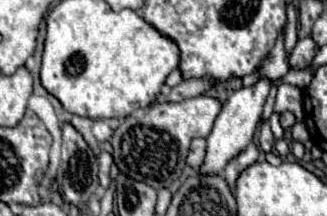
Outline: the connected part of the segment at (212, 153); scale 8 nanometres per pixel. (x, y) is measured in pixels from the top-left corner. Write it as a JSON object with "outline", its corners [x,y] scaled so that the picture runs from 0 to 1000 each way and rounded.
{"outline":[[[792,356],[792,375],[768,403],[737,403],[731,421],[719,421],[676,495],[664,551],[657,551],[657,579],[651,579],[651,606],[639,616],[633,634],[633,718],[627,718],[627,745],[615,764],[615,801],[682,801],[688,764],[725,718],[737,708],[737,690],[749,690],[749,671],[761,671],[761,653],[774,644],[780,625],[780,597],[798,560],[798,532],[804,532],[804,486],[817,468],[817,440],[823,440],[823,412],[829,412],[829,375],[817,356]]]}

